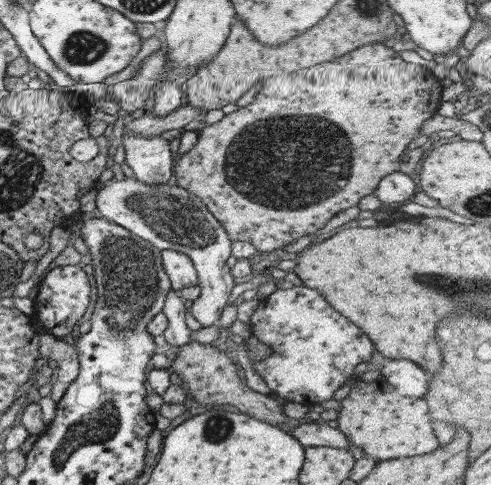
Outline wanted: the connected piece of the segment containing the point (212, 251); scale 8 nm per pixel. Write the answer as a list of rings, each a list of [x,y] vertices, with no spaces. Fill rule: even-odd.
[[[126,176],[112,178],[104,184],[95,196],[96,214],[149,241],[159,250],[175,250],[188,256],[197,271],[200,286],[200,294],[188,311],[201,327],[214,326],[234,285],[230,269],[225,265],[231,256],[231,240],[224,228],[199,198],[177,184],[147,186]]]

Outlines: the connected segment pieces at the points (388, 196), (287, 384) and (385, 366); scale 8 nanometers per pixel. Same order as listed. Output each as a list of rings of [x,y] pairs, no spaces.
[[[391,172],[379,180],[378,185],[372,192],[377,200],[385,204],[395,204],[411,198],[415,194],[416,183],[409,174],[405,172]]]
[[[303,284],[288,289],[275,288],[267,297],[258,301],[257,308],[249,320],[249,328],[251,335],[261,344],[267,345],[271,354],[259,362],[253,362],[252,368],[263,379],[270,392],[285,401],[312,406],[331,400],[333,392],[340,386],[356,383],[357,378],[353,380],[353,369],[357,364],[371,358],[373,344],[359,330],[359,326],[353,326],[339,312],[331,310],[331,306],[327,306],[327,302],[323,300],[323,296],[317,290]]]
[[[407,360],[382,361],[380,374],[385,376],[385,380],[395,386],[403,396],[415,396],[415,398],[425,398],[427,394],[427,378],[425,374],[411,362]]]

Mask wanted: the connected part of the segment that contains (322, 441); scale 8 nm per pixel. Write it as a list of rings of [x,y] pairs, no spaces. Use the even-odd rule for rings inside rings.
[[[293,424],[294,430],[287,432],[292,438],[299,441],[301,446],[331,446],[331,448],[347,449],[349,439],[336,428],[325,424]]]

